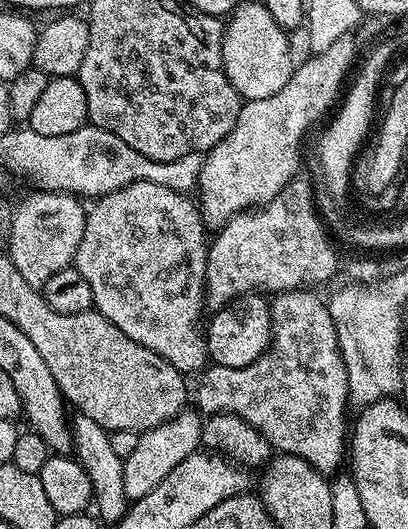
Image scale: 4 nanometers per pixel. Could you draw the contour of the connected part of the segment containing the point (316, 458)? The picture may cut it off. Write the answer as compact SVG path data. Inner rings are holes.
M300 287L297 289L288 289L286 292L274 294L270 298L271 303L271 342L267 350L253 363L249 363L249 367L244 369L220 369L218 367L211 367L206 370L198 378L199 390L194 390L193 397L199 400L198 408L204 414L210 415L212 413L232 413L241 419L245 419L245 423L249 423L260 433L265 440L271 444L272 450L279 453L288 453L294 457L305 459L305 463L309 463L318 473L324 475L331 475L336 472L335 468L339 464L344 464L345 454L349 449L349 417L347 421L347 409L349 410L349 398L347 395L347 372L345 365L341 359L339 351L339 344L337 343L337 333L335 331L335 324L332 323L331 312L326 300L323 301L318 297L318 292L312 291L307 287Z

